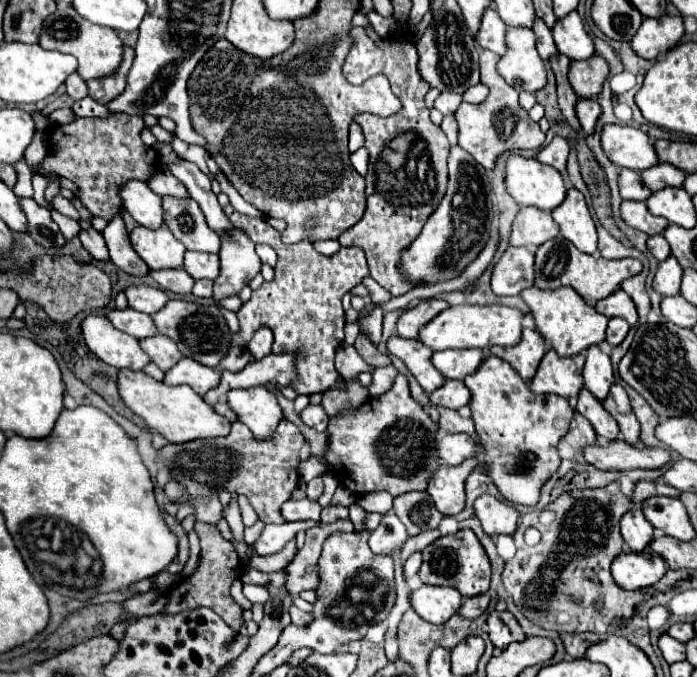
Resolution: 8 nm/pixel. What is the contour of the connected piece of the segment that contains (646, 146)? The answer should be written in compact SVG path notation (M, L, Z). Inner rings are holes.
M605 125L601 131L601 147L617 167L643 171L659 163L649 137L635 127Z

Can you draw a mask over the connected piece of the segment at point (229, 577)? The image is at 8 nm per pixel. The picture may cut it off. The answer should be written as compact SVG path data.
M195 523L195 531L199 535L201 541L201 559L199 565L195 569L193 575L181 579L177 583L177 587L171 587L167 595L167 605L161 613L177 613L189 607L211 607L213 611L217 611L217 615L233 629L239 631L241 627L241 607L233 601L233 597L229 595L231 583L235 579L241 577L241 557L235 549L235 545L231 541L227 541L215 525L207 525L207 523Z

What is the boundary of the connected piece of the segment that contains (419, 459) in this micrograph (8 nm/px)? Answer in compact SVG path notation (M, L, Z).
M397 375L393 387L377 399L367 399L357 409L343 409L329 420L329 445L325 461L335 469L340 482L355 495L371 491L389 491L393 497L405 491L423 491L427 479L437 469L435 433L437 425L423 407L409 395L403 375Z

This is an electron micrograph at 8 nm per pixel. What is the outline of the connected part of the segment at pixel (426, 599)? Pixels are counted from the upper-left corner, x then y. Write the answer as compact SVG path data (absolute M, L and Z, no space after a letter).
M421 585L409 595L413 611L429 623L441 625L461 607L461 595L455 587L431 587Z

